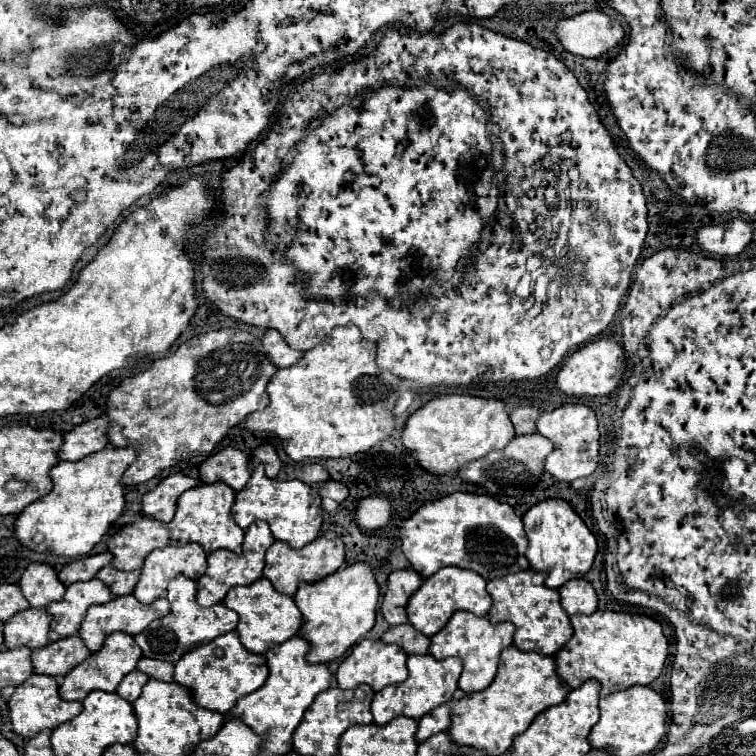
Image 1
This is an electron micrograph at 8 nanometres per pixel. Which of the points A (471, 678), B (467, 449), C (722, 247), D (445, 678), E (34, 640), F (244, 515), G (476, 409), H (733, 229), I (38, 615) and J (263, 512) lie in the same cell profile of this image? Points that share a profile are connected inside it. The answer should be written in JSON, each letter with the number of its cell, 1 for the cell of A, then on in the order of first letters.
{"A":1,"B":2,"C":3,"D":4,"E":5,"F":6,"G":2,"H":3,"I":5,"J":6}

